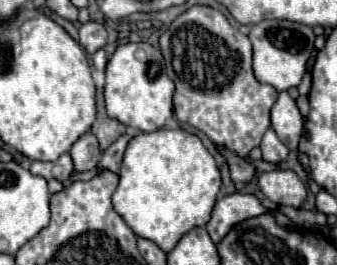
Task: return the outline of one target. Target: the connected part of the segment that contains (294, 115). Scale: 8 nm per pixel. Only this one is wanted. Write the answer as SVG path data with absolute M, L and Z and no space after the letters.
M280 93L278 101L272 107L272 129L288 149L298 149L302 127L304 121L296 107L296 101L288 93Z

